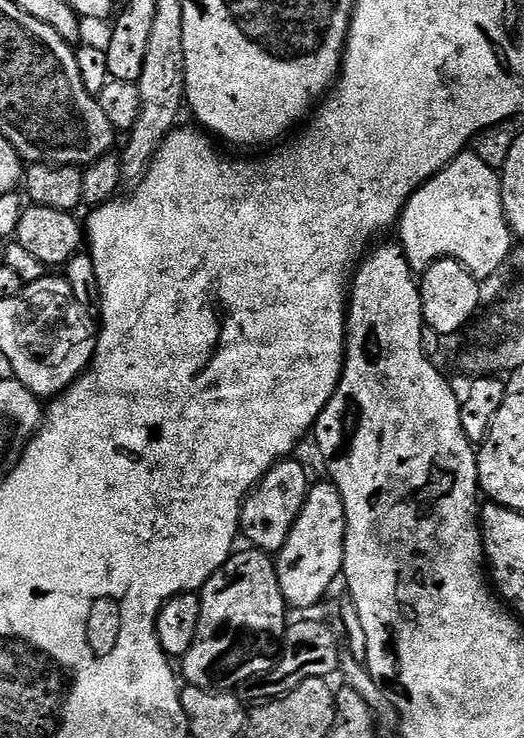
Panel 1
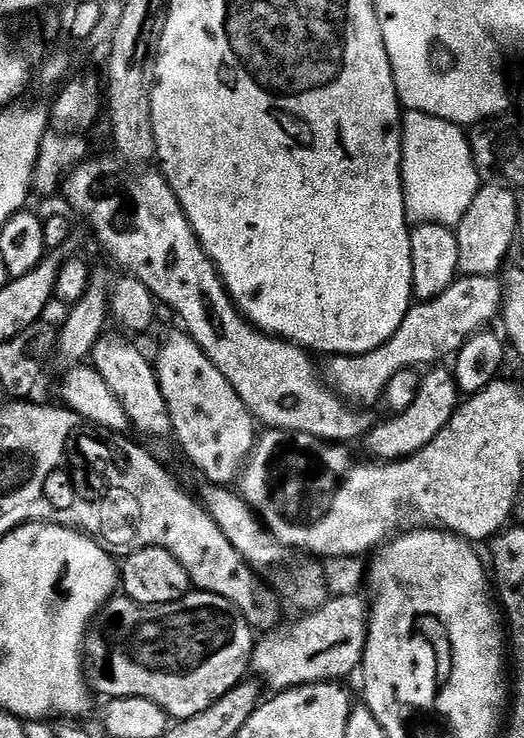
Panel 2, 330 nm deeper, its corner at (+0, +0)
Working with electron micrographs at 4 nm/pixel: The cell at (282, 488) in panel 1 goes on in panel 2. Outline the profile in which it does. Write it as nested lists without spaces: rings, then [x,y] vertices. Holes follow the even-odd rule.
[[[183,330],[172,332],[164,340],[160,353],[154,356],[156,377],[162,390],[162,398],[166,398],[166,406],[170,410],[170,422],[172,423],[172,436],[180,443],[184,456],[205,476],[208,484],[232,486],[240,479],[258,439],[258,421],[252,415],[252,411],[238,398],[234,386],[222,378],[222,370],[206,358],[206,354],[194,342],[192,337]]]

